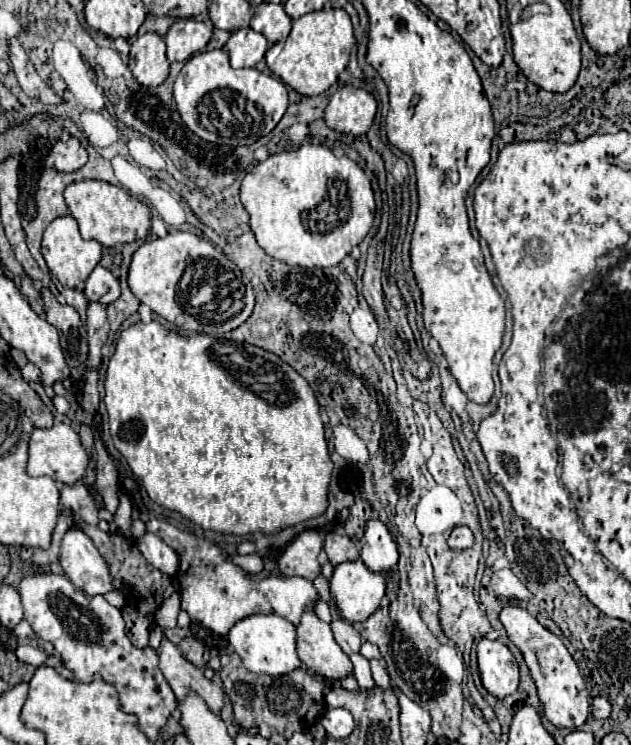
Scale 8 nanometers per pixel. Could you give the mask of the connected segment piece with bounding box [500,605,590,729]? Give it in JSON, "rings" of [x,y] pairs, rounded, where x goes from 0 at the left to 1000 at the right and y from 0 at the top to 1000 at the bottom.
{"rings":[[[802,812],[792,823],[792,834],[805,850],[805,858],[830,879],[830,887],[853,925],[862,962],[881,976],[897,976],[897,979],[922,976],[929,962],[935,960],[935,930],[897,866],[881,852],[875,852],[865,842],[859,842],[849,834],[849,828],[843,828],[834,817],[821,812]]]}

